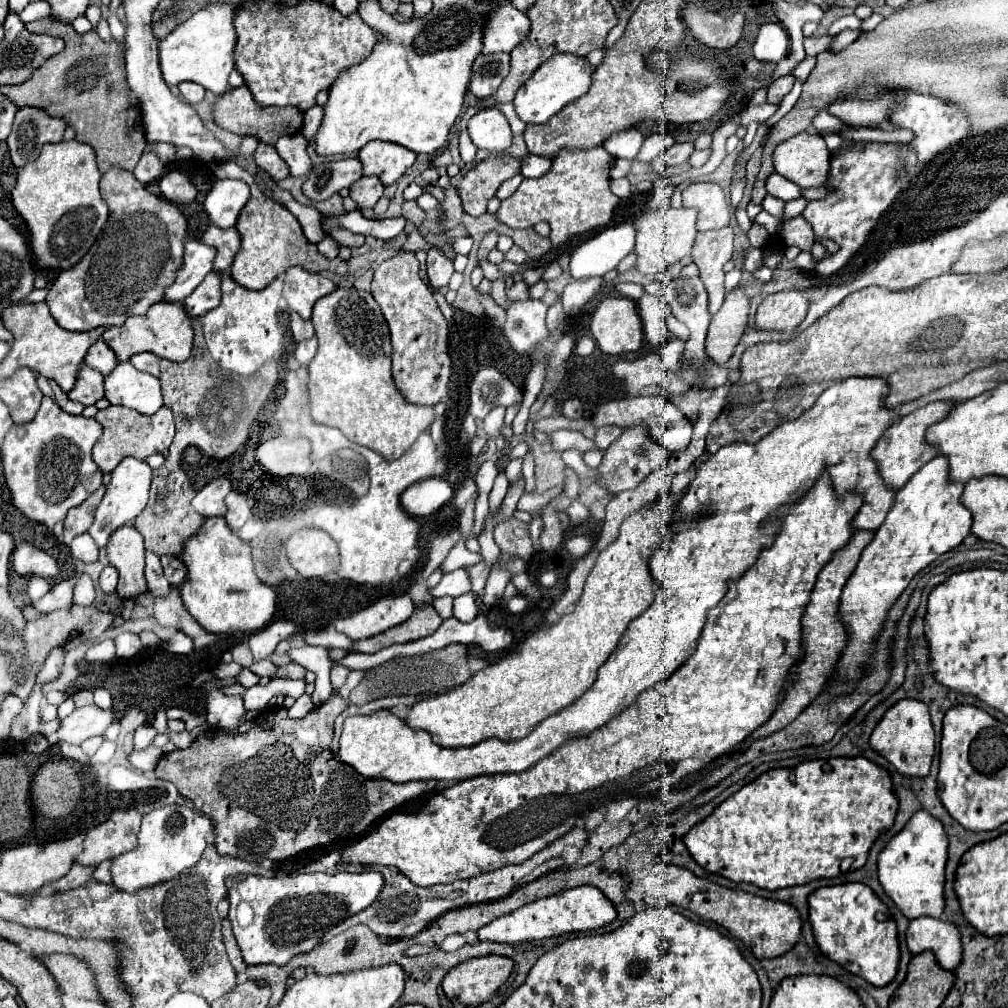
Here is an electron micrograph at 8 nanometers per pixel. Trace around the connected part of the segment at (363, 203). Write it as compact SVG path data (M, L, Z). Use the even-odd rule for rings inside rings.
M361 177L349 187L349 197L357 203L357 209L367 209L379 201L383 191L385 185L379 177Z

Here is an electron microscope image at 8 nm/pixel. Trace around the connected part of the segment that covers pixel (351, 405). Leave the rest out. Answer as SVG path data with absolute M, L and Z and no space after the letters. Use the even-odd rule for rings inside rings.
M337 287L329 295L321 297L313 307L311 317L319 347L317 355L309 363L309 397L311 397L311 415L317 419L317 423L337 427L349 441L369 447L377 453L381 453L387 459L401 457L409 445L429 429L433 421L433 409L431 407L419 407L405 401L405 397L399 393L395 383L391 381L391 343L389 343L389 327L385 323L385 317L373 299L371 293L359 291L355 287L345 289Z

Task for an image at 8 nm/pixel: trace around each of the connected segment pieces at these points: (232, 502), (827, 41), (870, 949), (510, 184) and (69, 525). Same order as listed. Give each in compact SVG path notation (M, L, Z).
M231 491L227 497L225 497L225 503L227 503L227 513L225 513L225 519L229 523L231 529L241 529L243 523L247 521L249 513L251 513L251 507L247 503L247 497L243 493L237 493L237 491Z
M823 35L823 37L805 37L805 53L807 55L819 55L821 51L831 47L833 37L831 35Z
M843 883L833 887L821 887L809 895L807 903L815 943L827 959L843 965L847 971L863 977L875 987L883 987L895 977L899 965L895 921L877 919L877 911L887 911L887 907L867 885Z
M515 175L515 177L511 177L509 181L505 181L499 189L497 189L497 197L503 201L503 199L507 199L507 197L511 197L515 191L517 191L517 187L519 187L519 183L523 181L523 175Z
M99 487L87 501L83 501L83 505L79 505L79 507L75 507L75 509L71 509L71 511L67 513L65 529L63 529L63 543L65 543L65 545L71 545L71 541L73 541L77 535L85 533L85 531L91 527L91 523L93 523L93 513L95 513L97 505L101 503L103 493L105 493L105 487Z

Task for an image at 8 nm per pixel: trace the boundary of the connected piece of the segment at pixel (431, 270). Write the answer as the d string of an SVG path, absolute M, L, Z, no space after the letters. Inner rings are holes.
M431 247L427 251L427 277L429 277L429 283L435 289L447 287L451 275L453 275L453 261L445 255L443 249Z

